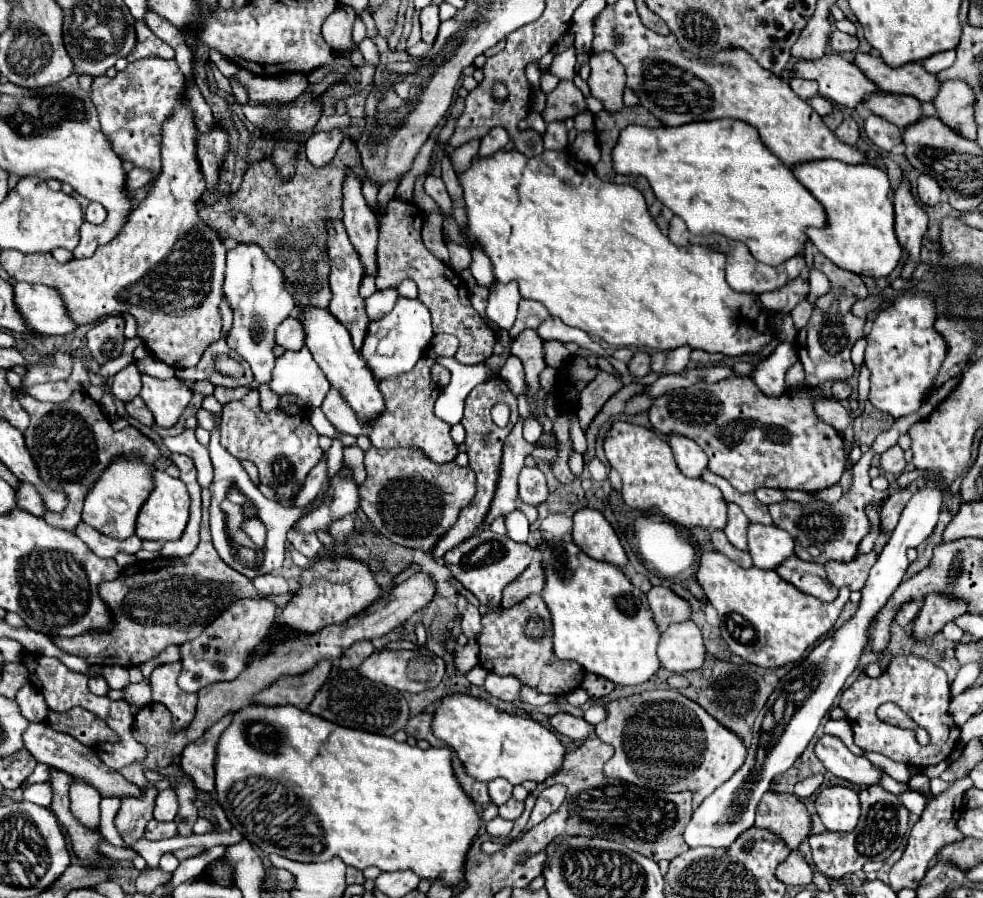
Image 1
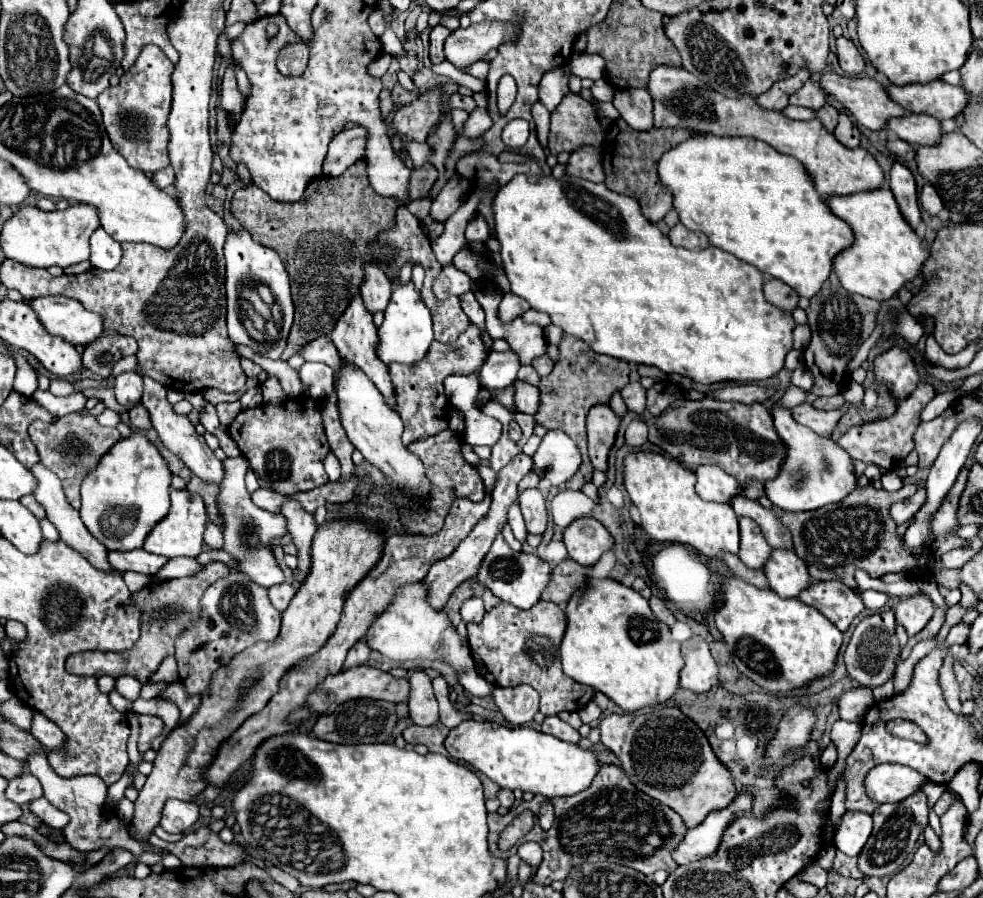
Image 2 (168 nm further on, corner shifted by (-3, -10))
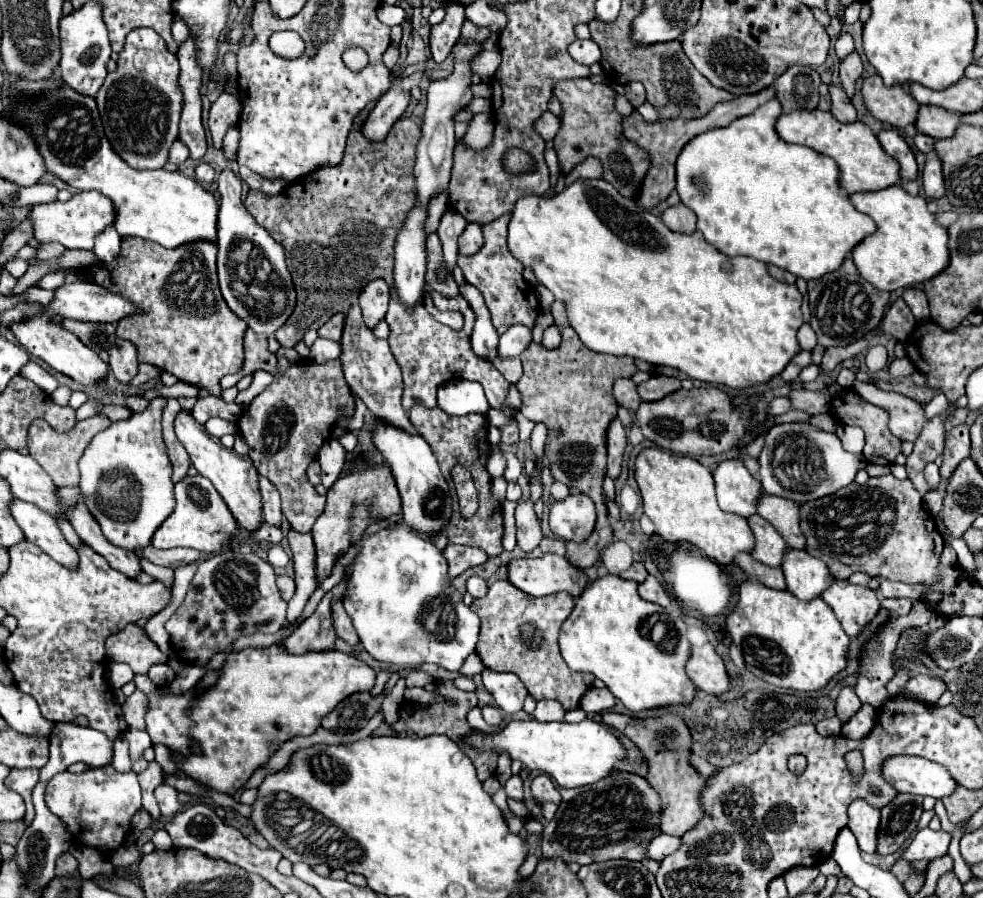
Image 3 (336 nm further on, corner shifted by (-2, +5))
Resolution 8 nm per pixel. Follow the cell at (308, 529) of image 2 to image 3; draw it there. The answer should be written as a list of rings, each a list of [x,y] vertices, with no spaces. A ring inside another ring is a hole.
[[[289,531],[287,535],[289,539],[289,547],[293,551],[293,563],[295,563],[295,583],[297,583],[297,591],[293,595],[293,599],[289,601],[289,609],[287,609],[287,623],[293,623],[305,603],[309,601],[311,593],[317,587],[315,581],[315,549],[313,549],[313,539],[307,533],[295,533]]]

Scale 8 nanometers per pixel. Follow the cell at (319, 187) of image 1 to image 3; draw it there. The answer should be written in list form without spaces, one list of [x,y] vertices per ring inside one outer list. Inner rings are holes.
[[[401,119],[383,141],[369,141],[359,129],[353,129],[347,139],[343,161],[335,167],[323,167],[311,173],[311,179],[303,185],[293,183],[279,195],[265,195],[261,191],[249,191],[243,205],[253,219],[283,245],[287,257],[287,269],[291,271],[297,307],[285,325],[275,333],[281,347],[293,347],[303,339],[305,331],[319,329],[329,317],[345,313],[357,303],[359,293],[373,279],[383,279],[393,285],[393,245],[395,235],[401,231],[405,213],[413,207],[413,161],[415,147],[421,137],[419,125],[413,119]]]

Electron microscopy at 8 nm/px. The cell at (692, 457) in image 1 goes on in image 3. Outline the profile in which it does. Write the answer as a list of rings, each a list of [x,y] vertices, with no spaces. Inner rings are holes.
[[[723,461],[713,471],[717,501],[723,511],[737,513],[745,519],[757,513],[757,501],[763,493],[761,483],[747,471],[743,461]]]

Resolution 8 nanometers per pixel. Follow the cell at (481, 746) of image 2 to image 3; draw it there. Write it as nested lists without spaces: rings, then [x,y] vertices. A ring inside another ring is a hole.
[[[585,717],[581,723],[541,723],[541,721],[511,721],[497,735],[473,733],[467,741],[477,749],[491,749],[495,753],[507,751],[511,759],[519,759],[529,771],[547,773],[559,787],[575,789],[583,785],[593,785],[603,777],[611,775],[617,769],[617,763],[623,761],[625,747],[623,743],[607,729],[607,725],[597,723]]]

